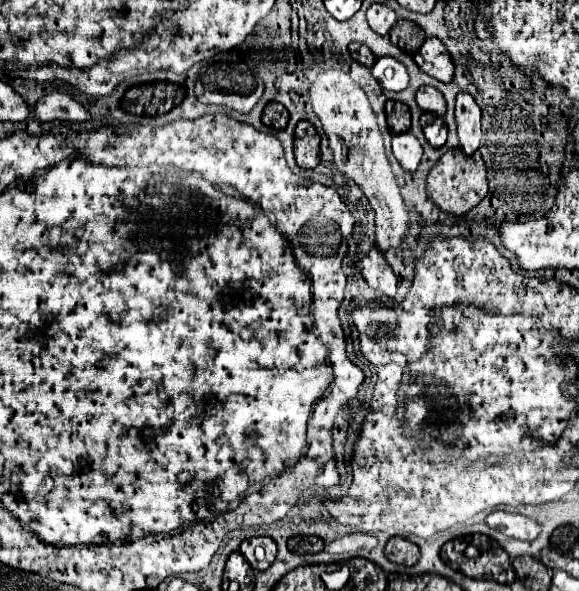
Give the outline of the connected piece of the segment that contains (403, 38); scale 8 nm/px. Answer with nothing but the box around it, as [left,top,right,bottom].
[390,20,426,54]

